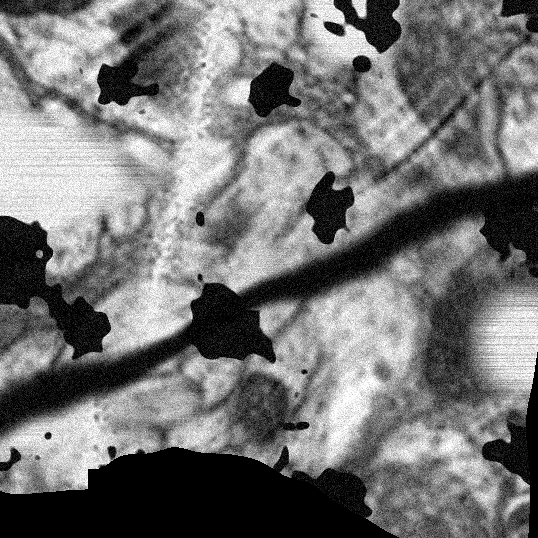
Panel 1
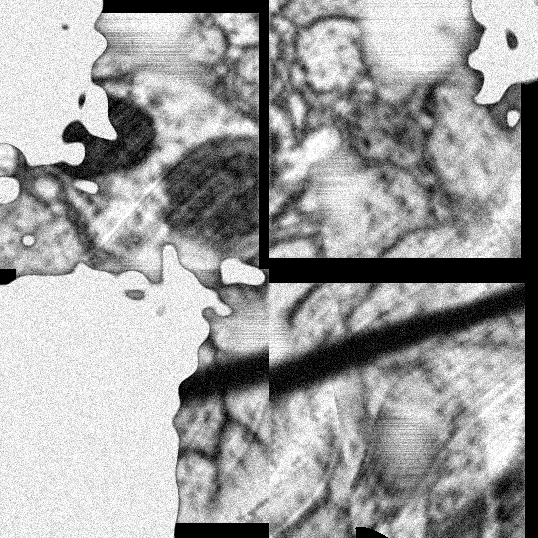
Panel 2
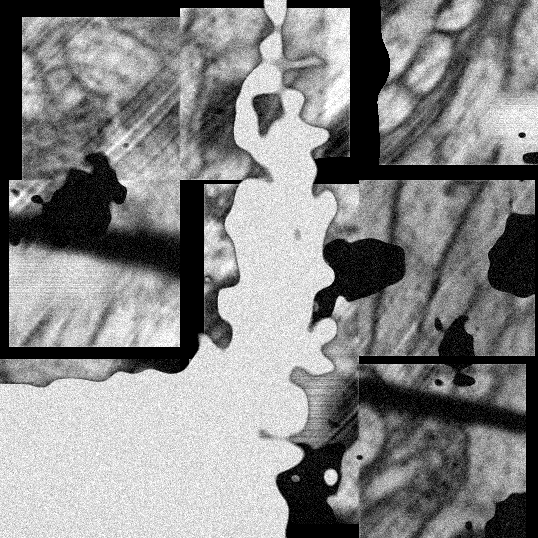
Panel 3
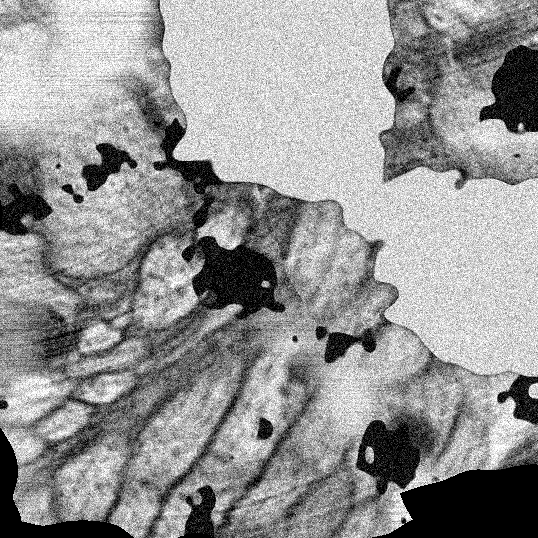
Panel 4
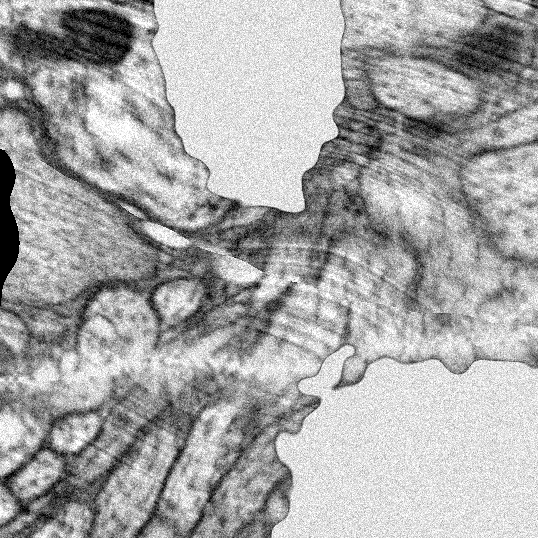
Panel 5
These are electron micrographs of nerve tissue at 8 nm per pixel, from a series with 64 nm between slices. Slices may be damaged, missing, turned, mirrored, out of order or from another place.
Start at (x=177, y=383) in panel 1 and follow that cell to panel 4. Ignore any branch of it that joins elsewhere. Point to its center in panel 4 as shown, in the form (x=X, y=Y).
(x=309, y=528)

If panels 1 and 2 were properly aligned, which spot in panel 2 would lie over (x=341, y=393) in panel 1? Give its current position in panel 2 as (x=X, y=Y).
(x=492, y=426)

